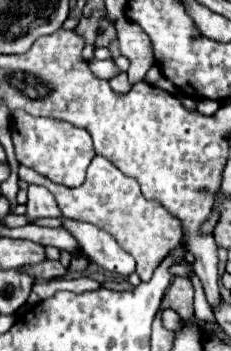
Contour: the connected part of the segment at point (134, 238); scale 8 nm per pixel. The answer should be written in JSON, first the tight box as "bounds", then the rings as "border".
{"bounds":[18,156,182,282],"border":[[[94,156],[94,160],[88,166],[86,182],[78,188],[58,186],[46,180],[46,176],[36,174],[34,170],[22,164],[18,166],[18,176],[28,184],[40,184],[48,188],[54,194],[64,218],[88,222],[106,230],[128,254],[134,256],[136,270],[140,272],[142,282],[152,278],[156,266],[168,256],[168,252],[178,244],[178,240],[182,240],[182,224],[178,224],[178,218],[170,216],[170,212],[166,212],[166,208],[162,208],[158,200],[146,200],[140,192],[138,182],[120,172],[104,156]]]}

